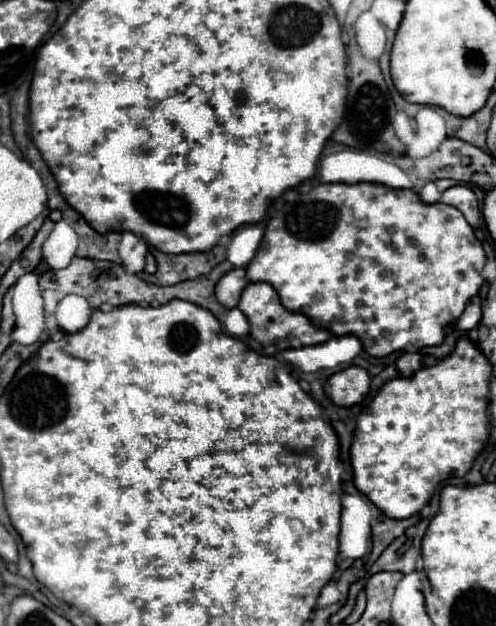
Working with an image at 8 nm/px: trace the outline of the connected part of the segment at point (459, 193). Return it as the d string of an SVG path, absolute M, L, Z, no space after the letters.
M452 186L446 192L442 192L442 200L444 204L450 204L454 208L458 208L464 218L468 220L470 226L480 226L480 206L478 200L474 196L474 192L468 186Z

